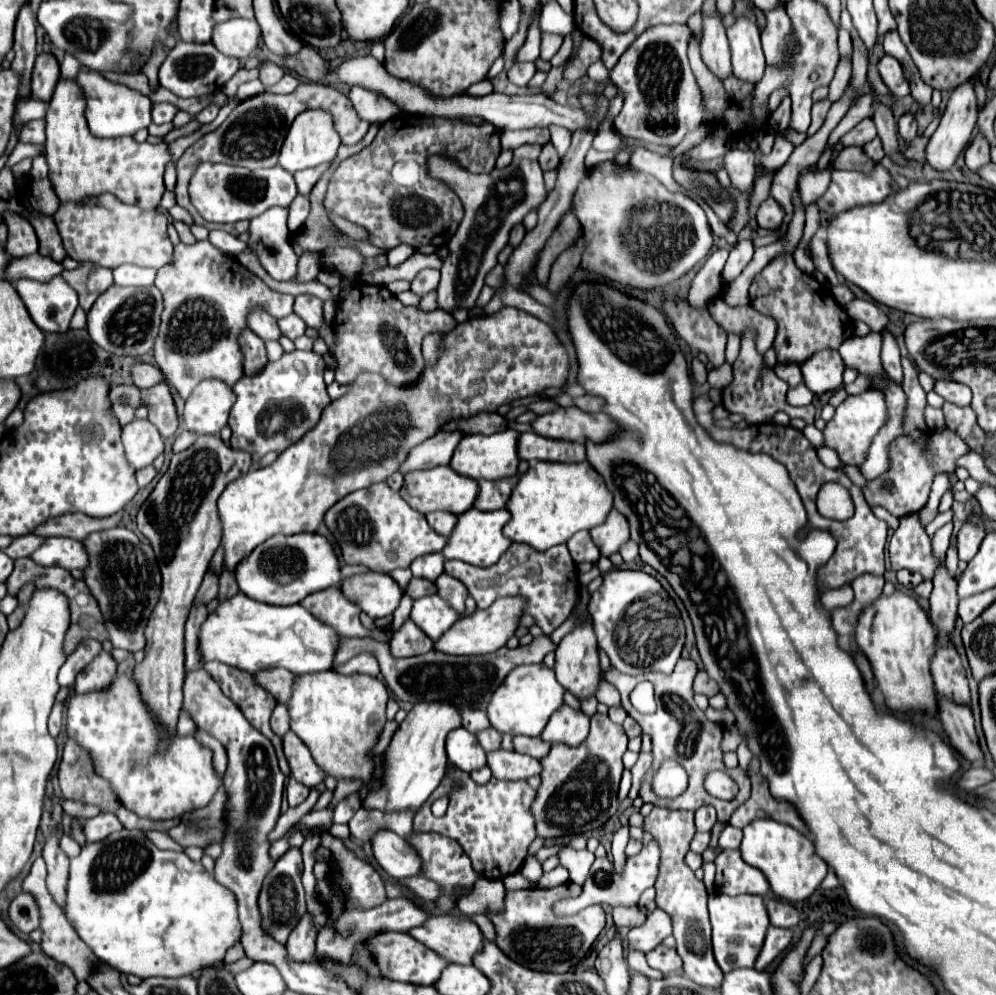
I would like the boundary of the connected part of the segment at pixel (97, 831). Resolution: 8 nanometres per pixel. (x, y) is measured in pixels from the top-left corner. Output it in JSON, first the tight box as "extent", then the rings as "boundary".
{"extent":[84,813,122,843],"boundary":[[[100,813],[100,815],[84,821],[84,835],[86,835],[88,843],[102,841],[110,833],[120,831],[120,829],[122,829],[122,823],[118,821],[118,817],[114,813]]]}

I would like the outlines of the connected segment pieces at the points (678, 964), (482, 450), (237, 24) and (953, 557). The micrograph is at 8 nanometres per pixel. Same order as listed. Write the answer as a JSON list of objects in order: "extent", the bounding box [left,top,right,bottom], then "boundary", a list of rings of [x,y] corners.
[{"extent":[646,945,682,975],"boundary":[[[658,945],[656,949],[652,949],[650,953],[646,953],[646,961],[652,969],[662,971],[664,975],[670,975],[674,971],[682,969],[682,959],[676,953],[676,949],[670,949],[666,945]]]},{"extent":[450,429,518,481],"boundary":[[[506,429],[500,433],[492,433],[492,435],[466,435],[464,441],[460,441],[460,445],[456,447],[452,459],[450,459],[450,467],[460,473],[466,475],[470,479],[488,479],[488,481],[498,481],[504,477],[514,477],[518,473],[518,455],[516,455],[516,443],[518,443],[518,431],[514,429]]]},{"extent":[212,19,260,59],"boundary":[[[230,19],[218,23],[212,31],[212,45],[230,57],[246,59],[256,53],[260,27],[252,19]]]},{"extent":[946,541,958,576],"boundary":[[[957,541],[952,542],[946,553],[946,566],[951,576],[955,576],[958,568],[958,551],[957,551]]]}]

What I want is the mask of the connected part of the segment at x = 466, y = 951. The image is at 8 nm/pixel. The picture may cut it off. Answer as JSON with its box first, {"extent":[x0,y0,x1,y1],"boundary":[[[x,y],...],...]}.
{"extent":[410,914,484,965],"boundary":[[[451,914],[433,916],[424,925],[410,929],[410,935],[444,961],[460,965],[470,965],[484,947],[480,927],[470,919],[458,919]]]}

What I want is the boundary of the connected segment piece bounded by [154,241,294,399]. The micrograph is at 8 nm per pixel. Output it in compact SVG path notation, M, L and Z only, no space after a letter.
M208 241L194 245L176 245L174 263L156 273L154 285L164 297L160 331L154 343L158 367L166 373L166 381L180 393L182 399L208 377L222 379L234 385L244 373L244 359L238 337L248 329L248 315L254 309L264 309L272 317L292 313L292 295L272 291L262 279L250 273L240 261Z

